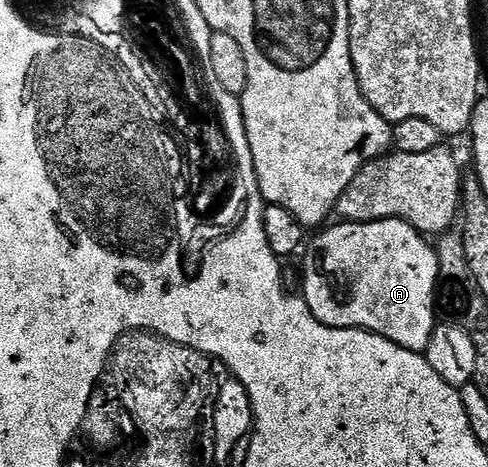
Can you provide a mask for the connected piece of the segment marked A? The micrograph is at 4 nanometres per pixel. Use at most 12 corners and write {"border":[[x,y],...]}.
{"border":[[405,220],[338,223],[305,248],[330,328],[426,353],[439,259]]}

